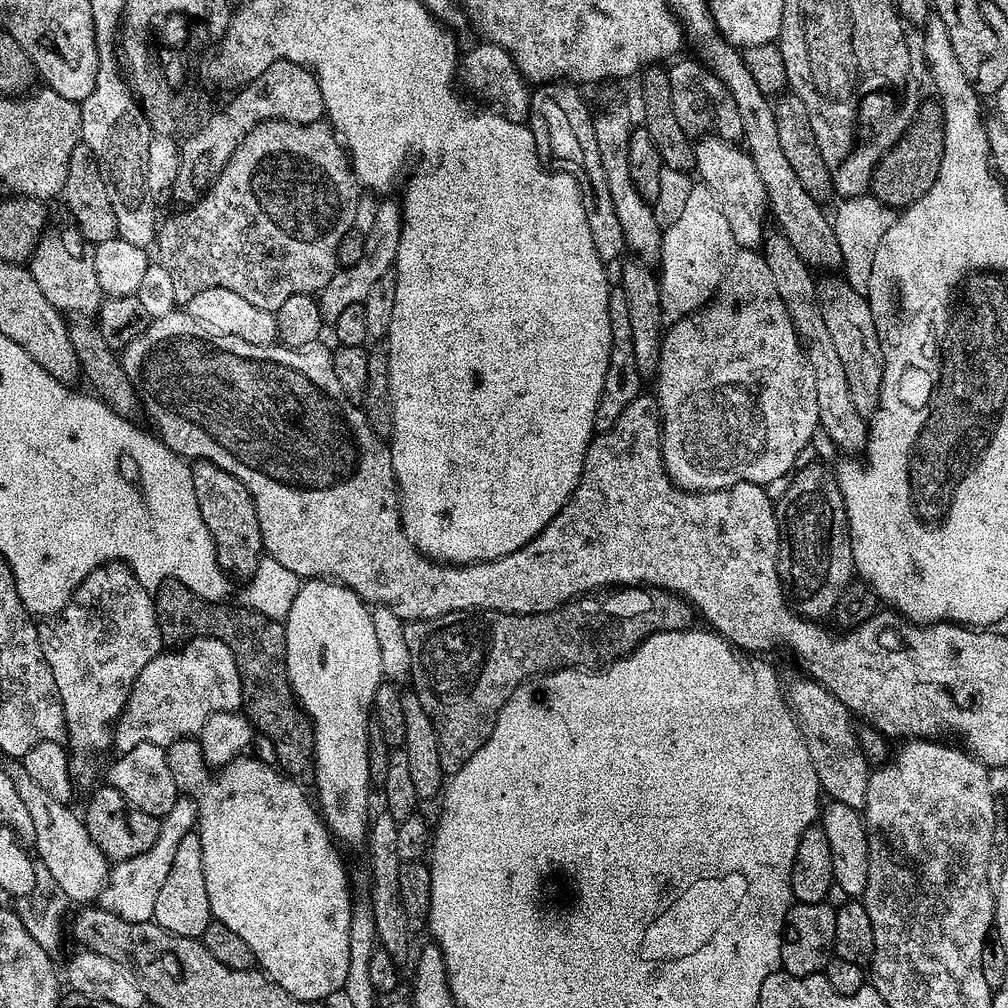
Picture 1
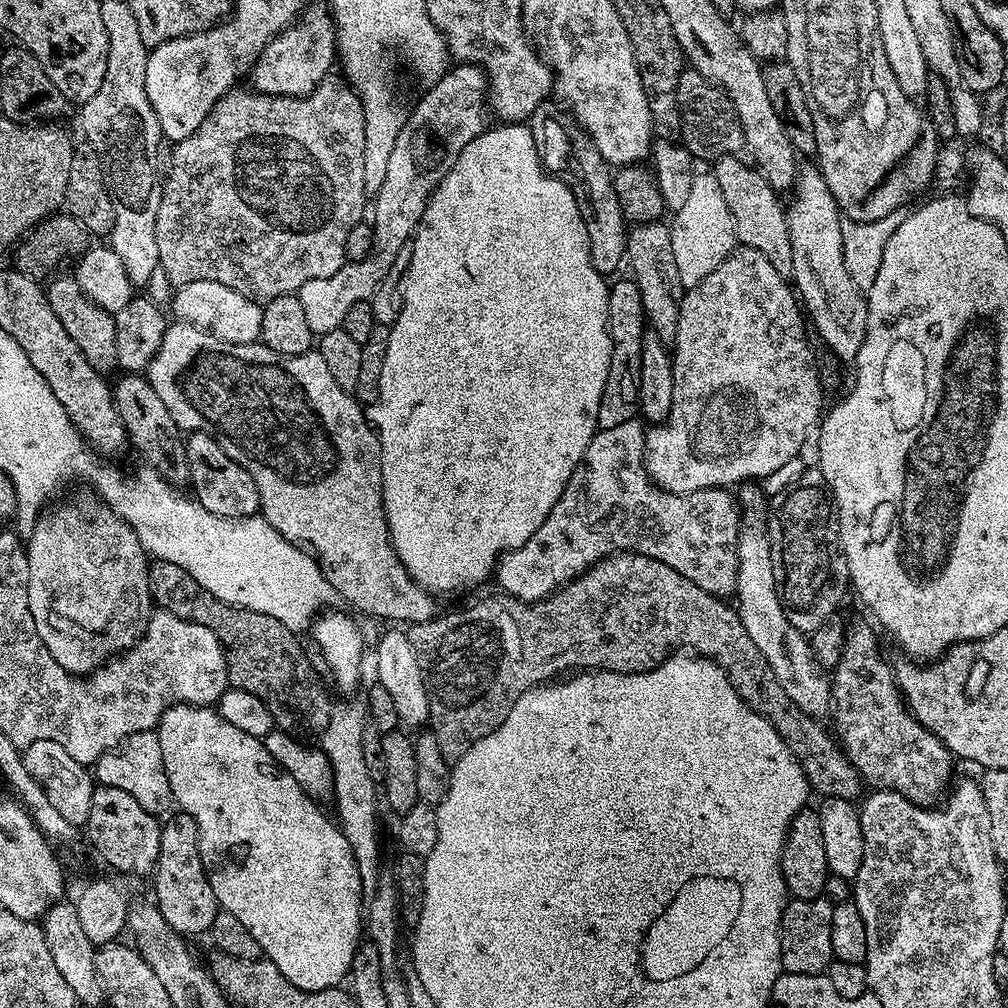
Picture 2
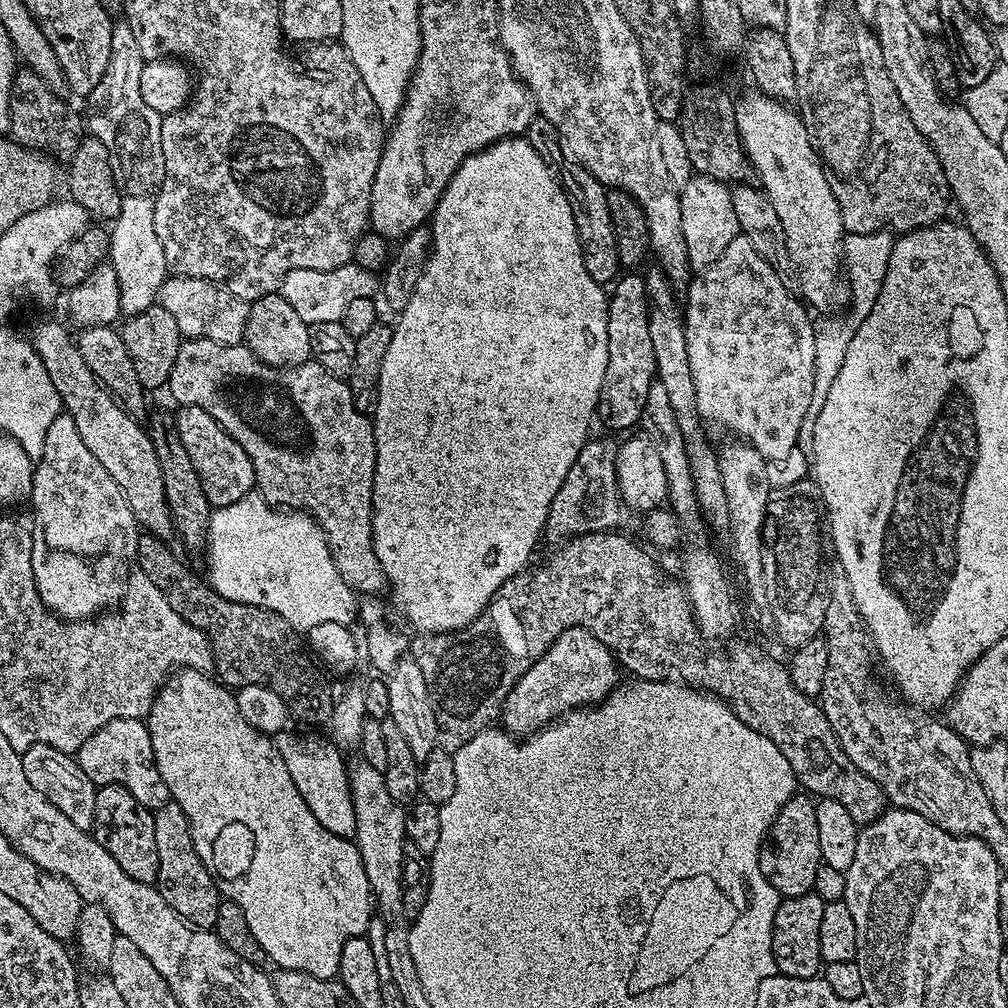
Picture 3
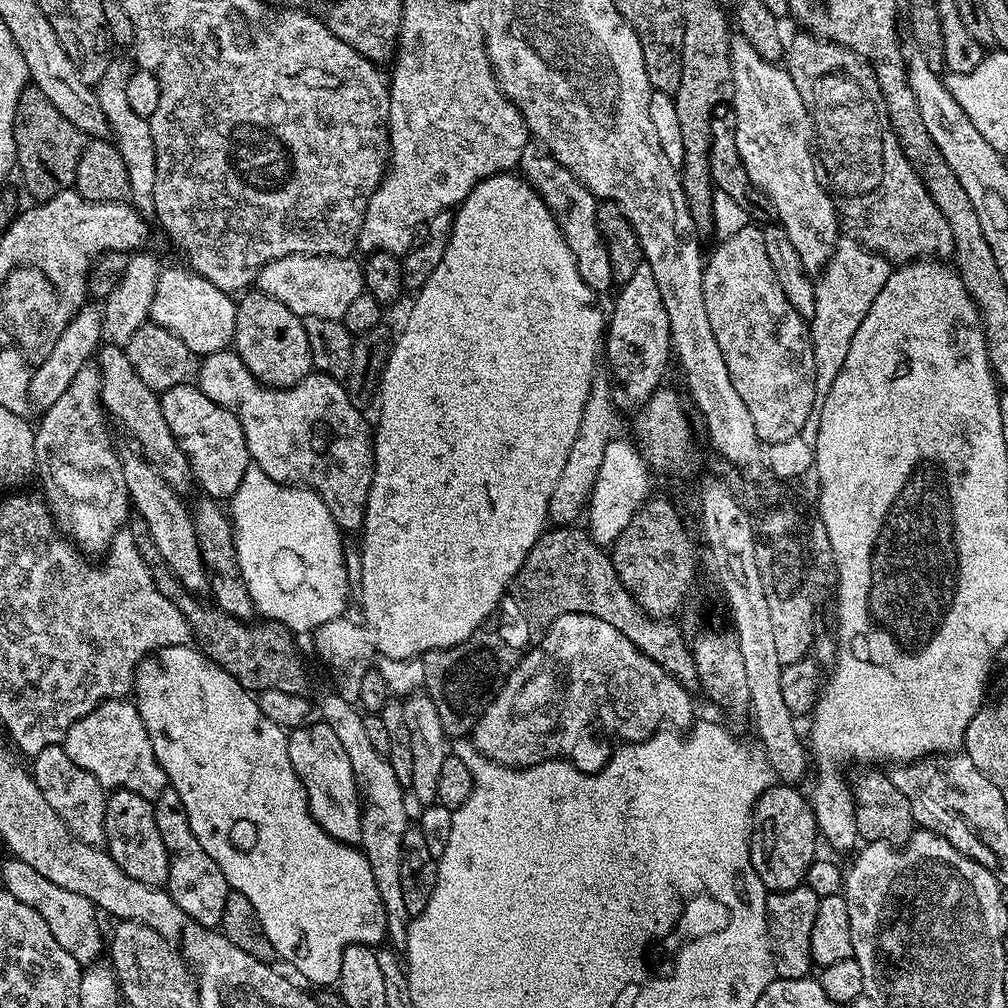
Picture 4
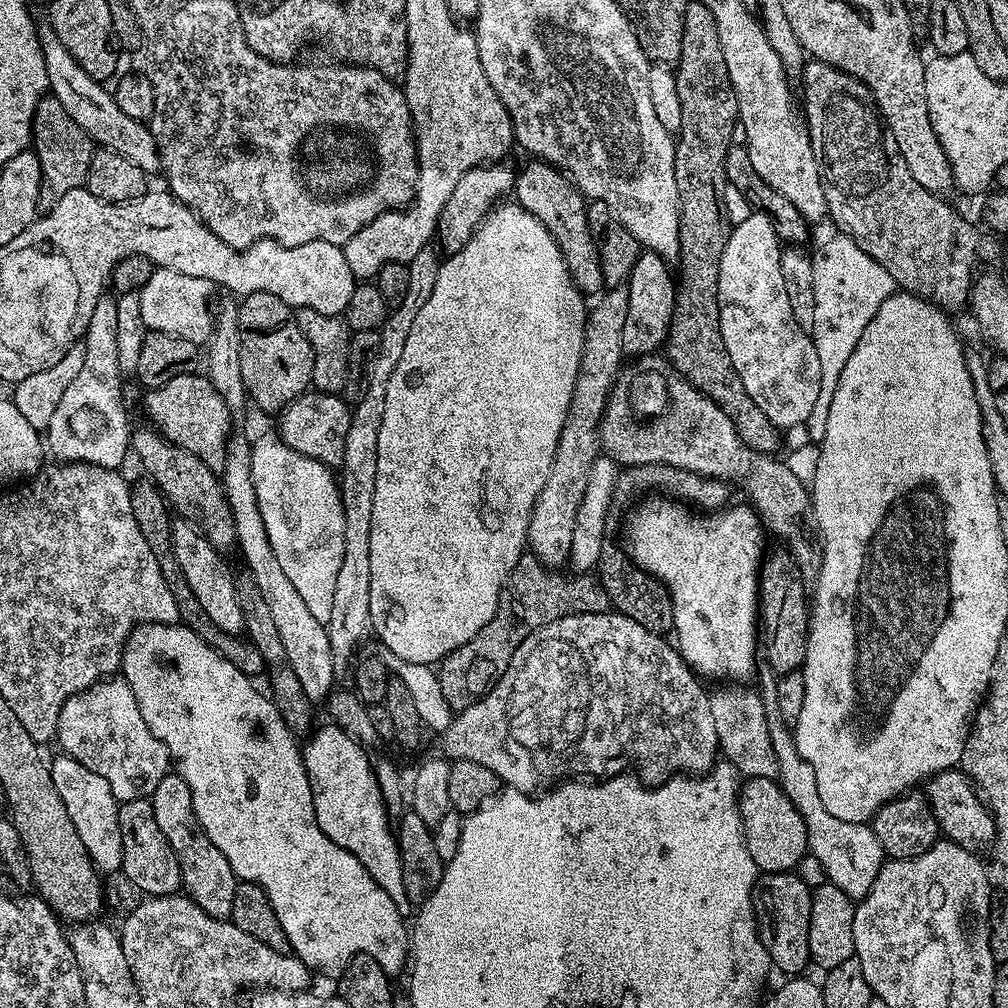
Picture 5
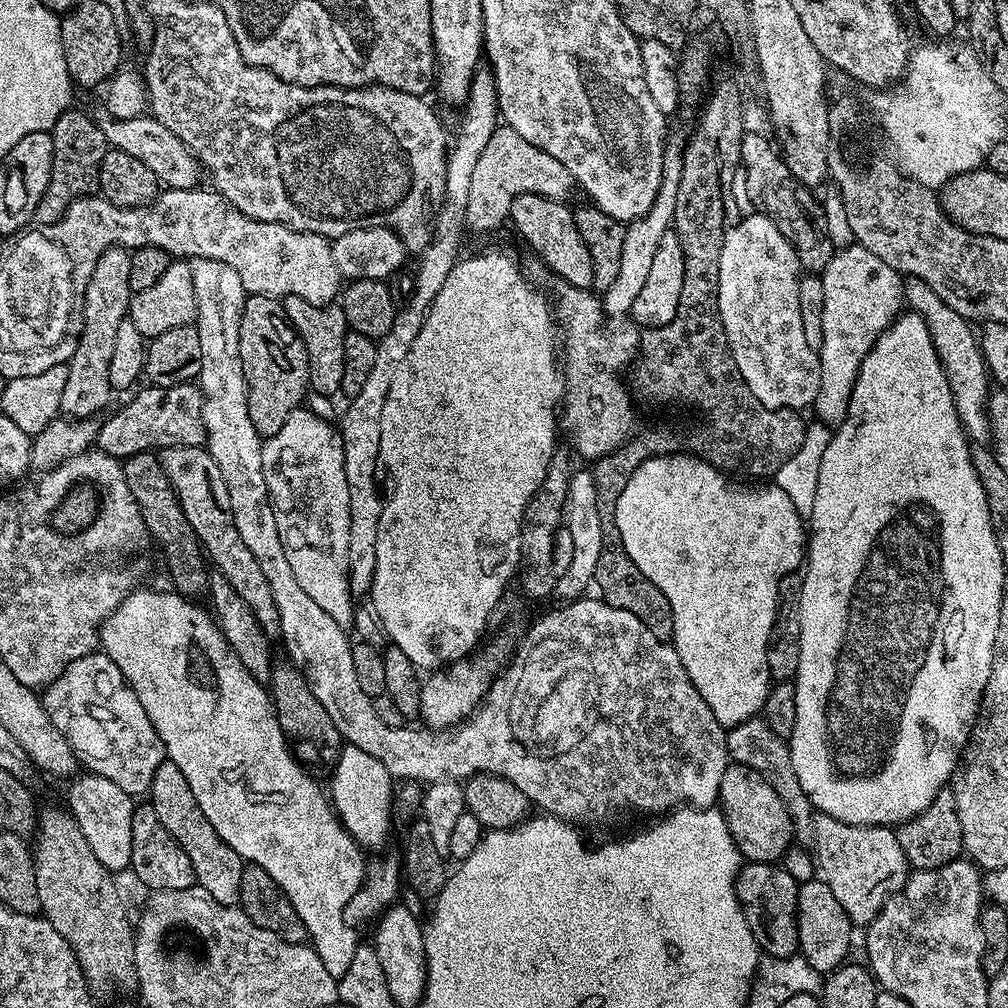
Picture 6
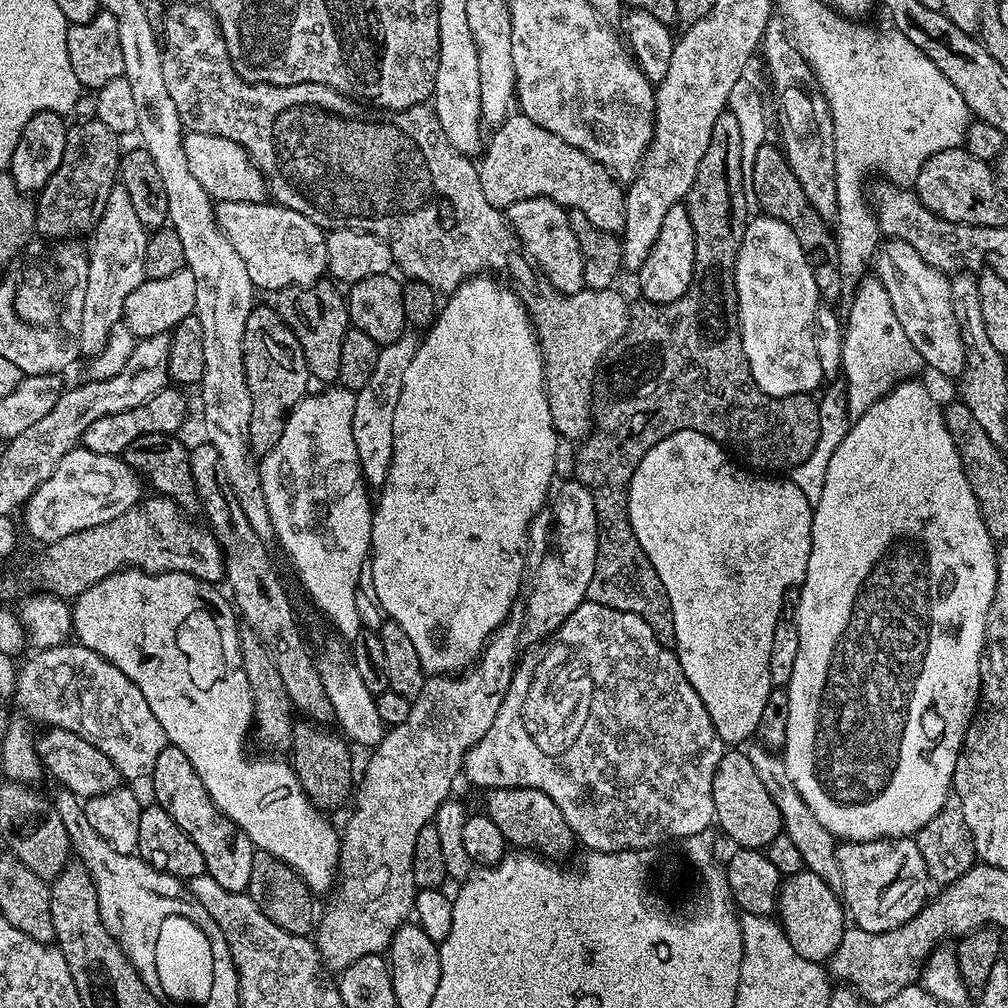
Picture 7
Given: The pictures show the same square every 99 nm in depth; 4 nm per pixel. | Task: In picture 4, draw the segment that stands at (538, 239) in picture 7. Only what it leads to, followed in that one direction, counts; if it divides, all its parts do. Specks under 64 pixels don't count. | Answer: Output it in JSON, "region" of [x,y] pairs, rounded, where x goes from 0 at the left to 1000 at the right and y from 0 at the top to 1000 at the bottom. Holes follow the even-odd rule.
{"region":[[[525,141],[522,149],[518,149],[514,171],[550,212],[562,236],[562,244],[565,244],[565,252],[569,252],[569,260],[573,264],[573,272],[577,272],[577,280],[581,280],[581,284],[585,284],[585,288],[592,292],[598,292],[602,286],[606,287],[609,268],[605,264],[605,252],[601,252],[601,240],[597,240],[597,232],[593,228],[591,193],[569,173],[565,173],[565,169],[562,169],[558,161],[551,159],[547,151],[537,149],[528,141]]]}

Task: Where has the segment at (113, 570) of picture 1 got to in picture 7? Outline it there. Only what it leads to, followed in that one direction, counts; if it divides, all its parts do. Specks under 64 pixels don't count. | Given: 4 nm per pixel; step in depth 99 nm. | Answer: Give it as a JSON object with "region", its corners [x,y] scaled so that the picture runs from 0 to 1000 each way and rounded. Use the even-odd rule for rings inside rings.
{"region":[[[115,185],[106,191],[105,197],[101,202],[101,209],[98,218],[93,223],[95,239],[91,246],[86,247],[87,251],[87,283],[85,292],[81,296],[81,319],[79,320],[79,348],[84,354],[96,353],[105,343],[105,334],[109,331],[109,326],[123,315],[123,305],[125,296],[137,288],[137,284],[145,277],[143,272],[143,260],[145,258],[145,240],[148,231],[137,220],[137,212],[133,212],[133,204],[129,201],[129,192],[125,188]]]}

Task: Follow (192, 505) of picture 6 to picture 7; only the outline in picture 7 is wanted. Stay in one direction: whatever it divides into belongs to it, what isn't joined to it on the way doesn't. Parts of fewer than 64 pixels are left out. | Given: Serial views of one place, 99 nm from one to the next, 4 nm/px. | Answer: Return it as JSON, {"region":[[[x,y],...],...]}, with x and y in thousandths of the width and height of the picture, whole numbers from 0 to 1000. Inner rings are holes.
{"region":[[[199,438],[188,447],[187,457],[194,479],[197,503],[202,503],[205,523],[213,530],[222,549],[222,575],[235,608],[241,618],[260,633],[264,645],[268,645],[268,653],[272,653],[272,661],[276,669],[280,669],[280,678],[284,680],[284,688],[288,688],[291,703],[299,711],[324,719],[330,713],[327,692],[323,692],[323,681],[319,681],[311,650],[306,649],[290,595],[270,561],[270,552],[262,541],[265,539],[252,530],[248,518],[244,518],[244,510],[240,510],[240,502],[236,502],[236,494],[224,474],[216,446],[212,446],[210,440]]]}

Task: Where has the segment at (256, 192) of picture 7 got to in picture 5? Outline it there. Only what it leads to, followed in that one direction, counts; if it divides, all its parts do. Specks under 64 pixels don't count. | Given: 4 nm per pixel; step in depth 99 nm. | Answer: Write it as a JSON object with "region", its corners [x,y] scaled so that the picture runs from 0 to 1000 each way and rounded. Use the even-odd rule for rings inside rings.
{"region":[[[41,23],[38,35],[40,46],[44,50],[48,85],[51,94],[62,101],[62,109],[65,109],[65,113],[69,113],[69,117],[73,117],[73,121],[77,121],[77,125],[81,125],[81,129],[85,129],[87,136],[99,147],[108,147],[110,151],[129,157],[129,161],[133,161],[133,165],[137,165],[145,173],[158,172],[161,167],[159,147],[151,136],[150,126],[144,120],[134,119],[123,112],[117,106],[114,94],[108,88],[106,91],[103,88],[106,86],[100,80],[89,77],[89,73],[85,73],[85,69],[81,69],[81,65],[73,62],[69,50],[62,46],[51,24]]]}

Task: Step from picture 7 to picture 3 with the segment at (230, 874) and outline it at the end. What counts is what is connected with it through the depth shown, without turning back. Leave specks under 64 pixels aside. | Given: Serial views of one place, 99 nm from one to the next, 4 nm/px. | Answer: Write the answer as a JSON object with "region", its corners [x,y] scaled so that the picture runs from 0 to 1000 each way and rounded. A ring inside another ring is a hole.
{"region":[[[168,796],[152,805],[153,835],[157,838],[157,871],[153,880],[165,891],[169,903],[173,903],[193,921],[210,923],[214,920],[218,902],[218,879],[210,864],[196,851],[192,831],[188,827],[188,815],[181,808],[181,800]]]}

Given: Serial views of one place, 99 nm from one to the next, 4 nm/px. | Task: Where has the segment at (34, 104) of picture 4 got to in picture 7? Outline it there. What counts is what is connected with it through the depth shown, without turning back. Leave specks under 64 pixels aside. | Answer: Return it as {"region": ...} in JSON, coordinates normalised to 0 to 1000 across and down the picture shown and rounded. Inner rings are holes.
{"region":[[[88,117],[80,123],[71,123],[65,133],[65,153],[62,153],[62,162],[58,164],[58,169],[54,169],[54,173],[50,173],[50,177],[46,181],[46,185],[40,188],[35,195],[36,204],[36,224],[35,229],[40,230],[48,237],[48,240],[56,240],[61,236],[71,236],[75,230],[83,230],[92,225],[99,216],[101,209],[101,190],[95,187],[103,187],[107,188],[112,186],[113,180],[117,175],[119,166],[119,157],[121,154],[121,146],[119,147],[118,138],[112,137],[113,133],[109,129],[109,125],[105,125],[100,119]]]}

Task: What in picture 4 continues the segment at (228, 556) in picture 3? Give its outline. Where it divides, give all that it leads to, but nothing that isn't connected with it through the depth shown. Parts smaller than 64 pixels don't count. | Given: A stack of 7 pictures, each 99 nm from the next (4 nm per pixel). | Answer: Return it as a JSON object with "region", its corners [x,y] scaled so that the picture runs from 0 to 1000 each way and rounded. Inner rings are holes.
{"region":[[[247,462],[240,474],[240,482],[236,482],[228,497],[228,515],[238,568],[248,585],[255,608],[262,615],[277,615],[291,628],[306,629],[321,618],[342,610],[341,602],[347,597],[344,563],[341,561],[342,533],[323,498],[319,498],[313,486],[278,480],[269,476],[258,463]]]}

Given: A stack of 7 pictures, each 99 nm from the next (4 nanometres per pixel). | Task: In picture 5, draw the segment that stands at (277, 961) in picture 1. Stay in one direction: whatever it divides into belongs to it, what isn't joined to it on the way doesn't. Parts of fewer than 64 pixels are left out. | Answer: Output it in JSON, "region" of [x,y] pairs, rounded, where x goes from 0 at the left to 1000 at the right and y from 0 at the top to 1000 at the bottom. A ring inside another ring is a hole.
{"region":[[[182,617],[174,619],[136,619],[135,624],[127,631],[126,637],[123,638],[123,652],[119,655],[121,664],[121,673],[133,685],[133,692],[137,696],[137,704],[141,704],[141,712],[145,720],[149,720],[149,728],[157,732],[165,740],[168,751],[173,755],[174,765],[188,780],[188,788],[192,792],[192,808],[208,835],[224,847],[224,855],[232,863],[235,874],[243,877],[255,877],[260,879],[264,891],[268,891],[268,899],[272,899],[272,907],[288,935],[290,944],[298,951],[311,965],[322,964],[329,970],[335,970],[343,962],[343,958],[353,948],[354,944],[367,946],[375,958],[386,970],[393,970],[397,963],[402,963],[403,957],[407,952],[407,921],[401,913],[402,906],[397,905],[395,899],[391,899],[390,892],[379,880],[371,875],[371,871],[364,866],[363,860],[355,855],[351,847],[344,845],[339,839],[332,838],[316,822],[315,815],[313,813],[313,802],[310,795],[309,780],[305,774],[304,760],[301,759],[301,748],[299,739],[294,734],[295,731],[286,722],[280,712],[280,708],[274,702],[274,697],[265,689],[262,690],[253,683],[251,672],[245,671],[232,657],[220,653],[216,645],[212,645],[206,638],[200,634],[192,624],[188,623]]]}

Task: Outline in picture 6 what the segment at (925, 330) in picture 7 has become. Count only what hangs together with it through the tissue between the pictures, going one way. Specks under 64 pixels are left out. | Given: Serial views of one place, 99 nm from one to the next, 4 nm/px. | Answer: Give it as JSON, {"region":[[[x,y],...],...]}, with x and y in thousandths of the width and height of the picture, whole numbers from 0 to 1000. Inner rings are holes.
{"region":[[[902,277],[898,281],[897,297],[900,305],[911,311],[919,319],[919,327],[923,327],[923,335],[927,339],[933,361],[937,364],[946,395],[946,403],[950,407],[950,415],[954,419],[957,430],[969,441],[979,441],[984,436],[980,418],[982,370],[976,361],[976,352],[965,322],[946,308],[942,308],[942,304],[938,304],[938,300],[935,300],[935,296],[931,296],[931,292],[927,292],[927,288],[919,285],[914,278]]]}

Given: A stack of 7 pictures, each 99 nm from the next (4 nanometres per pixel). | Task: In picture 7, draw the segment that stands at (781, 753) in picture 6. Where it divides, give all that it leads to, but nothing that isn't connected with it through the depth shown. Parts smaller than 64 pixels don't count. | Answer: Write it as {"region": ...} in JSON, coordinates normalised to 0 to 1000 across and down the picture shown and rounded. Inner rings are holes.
{"region":[[[747,737],[741,743],[744,757],[748,760],[748,765],[760,779],[760,785],[764,788],[764,792],[768,792],[768,800],[772,800],[774,811],[778,816],[776,825],[788,834],[791,843],[796,847],[796,855],[799,862],[808,867],[812,867],[812,871],[815,871],[815,875],[819,875],[824,881],[832,883],[835,879],[835,863],[831,859],[831,851],[829,850],[830,830],[823,827],[823,823],[819,823],[819,819],[815,819],[815,815],[812,815],[812,812],[808,812],[804,800],[800,800],[800,796],[796,792],[796,788],[792,788],[792,783],[788,781],[788,776],[784,773],[782,767],[782,756],[777,749],[765,746],[763,742],[757,742],[754,737]]]}

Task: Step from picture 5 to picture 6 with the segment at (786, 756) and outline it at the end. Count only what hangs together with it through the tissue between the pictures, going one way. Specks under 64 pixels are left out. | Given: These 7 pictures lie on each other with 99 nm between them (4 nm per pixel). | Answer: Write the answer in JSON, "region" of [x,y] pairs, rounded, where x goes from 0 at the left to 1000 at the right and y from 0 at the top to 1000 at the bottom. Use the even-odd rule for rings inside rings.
{"region":[[[810,810],[805,840],[813,868],[827,883],[846,918],[860,919],[877,896],[892,886],[903,868],[903,858],[888,824],[868,817],[840,817],[826,810]]]}

